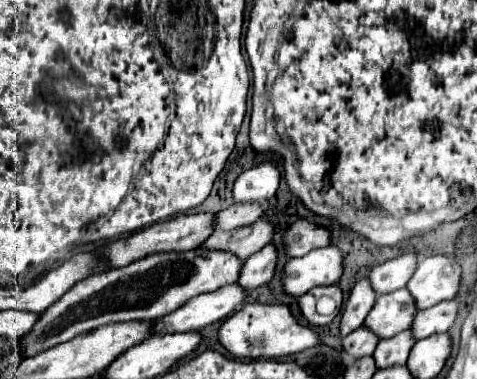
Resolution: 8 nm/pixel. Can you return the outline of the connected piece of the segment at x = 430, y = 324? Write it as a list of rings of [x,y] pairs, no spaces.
[[[448,300],[448,302],[440,302],[428,310],[420,310],[414,318],[412,324],[412,332],[416,336],[416,340],[420,338],[428,338],[432,334],[440,334],[440,332],[448,332],[458,316],[460,310],[460,300]]]

